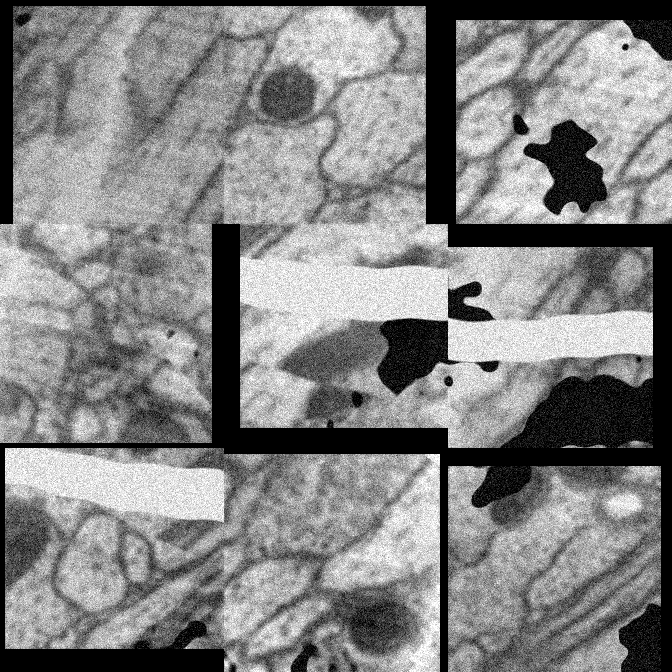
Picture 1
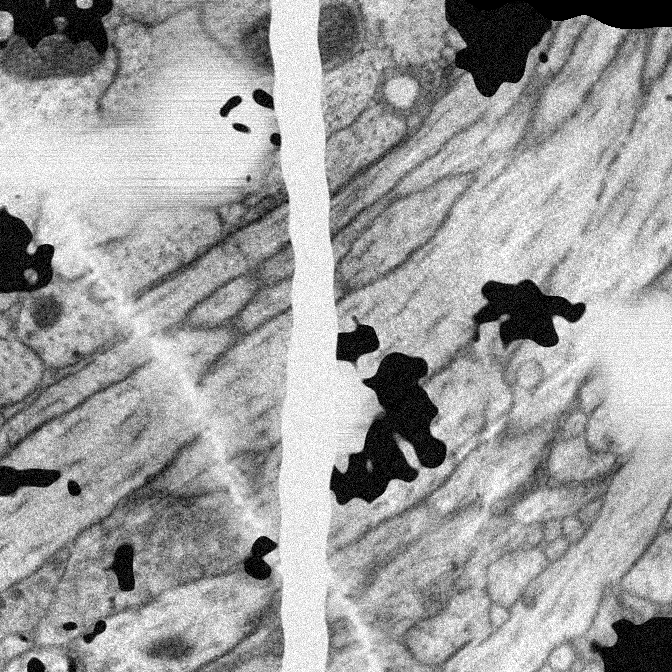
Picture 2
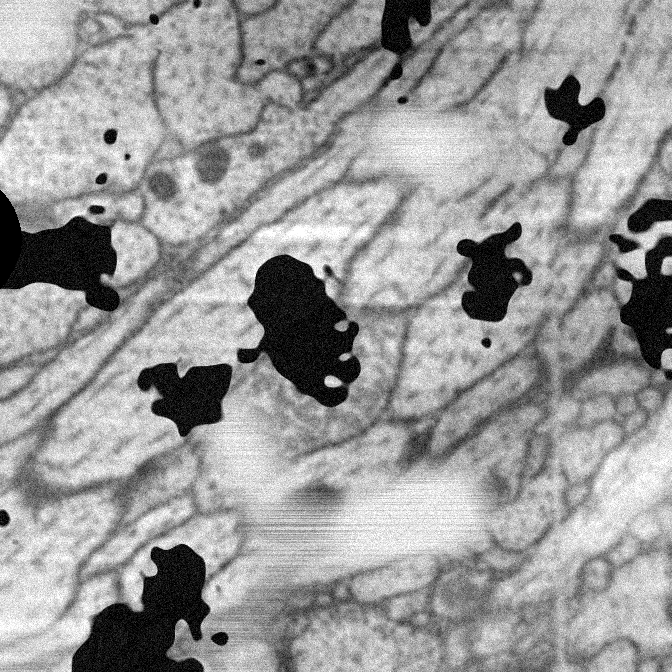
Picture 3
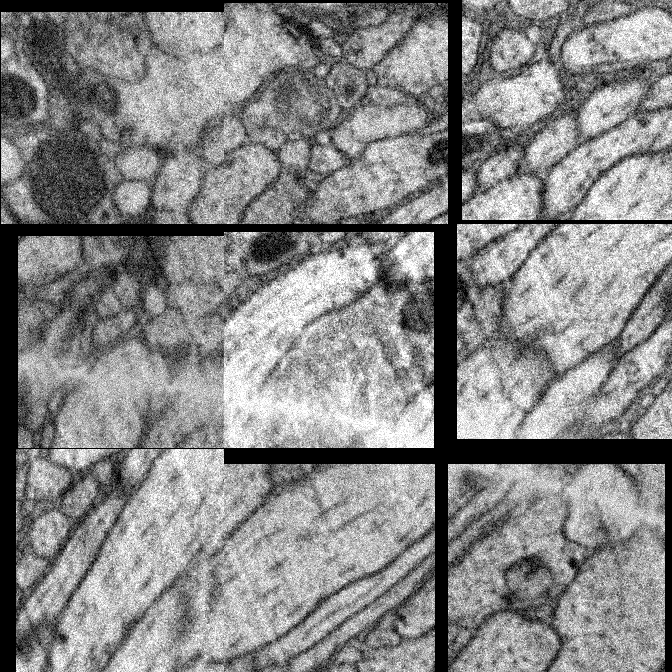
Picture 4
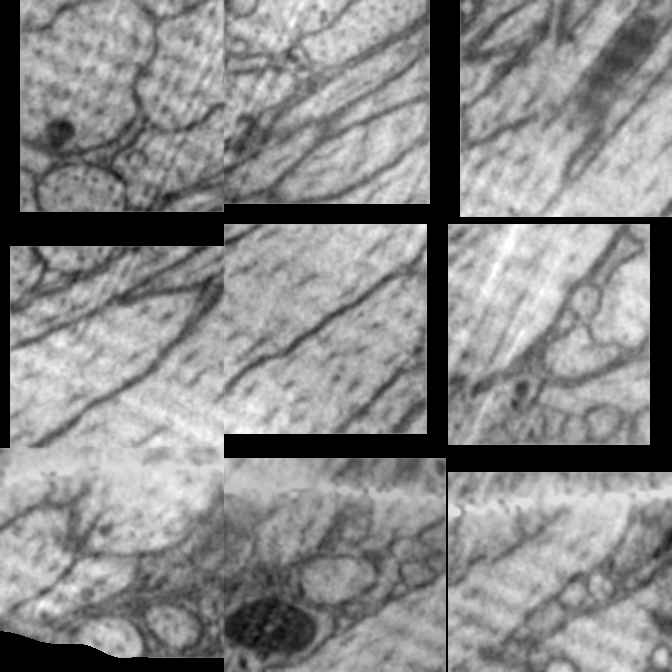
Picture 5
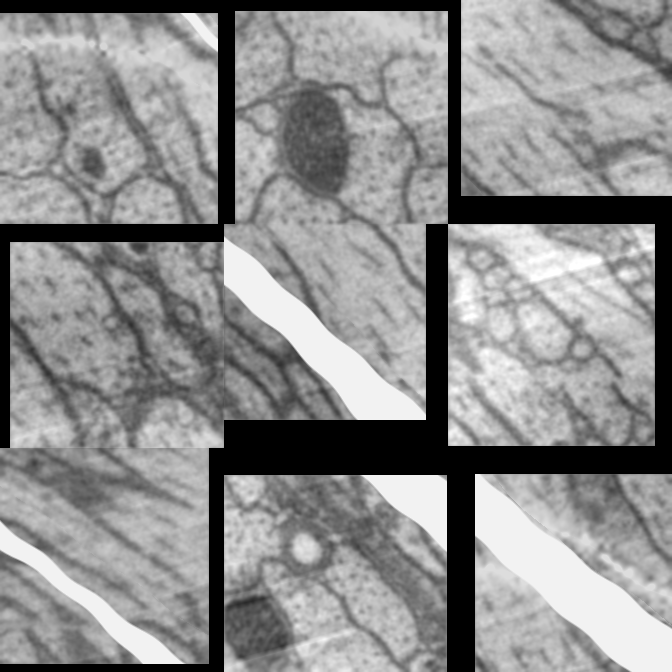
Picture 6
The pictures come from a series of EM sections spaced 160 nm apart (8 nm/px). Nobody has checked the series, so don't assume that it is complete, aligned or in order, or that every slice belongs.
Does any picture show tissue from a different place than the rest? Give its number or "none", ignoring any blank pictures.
none

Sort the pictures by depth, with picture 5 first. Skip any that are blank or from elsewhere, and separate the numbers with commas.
5, 6, 2, 3, 4, 1

